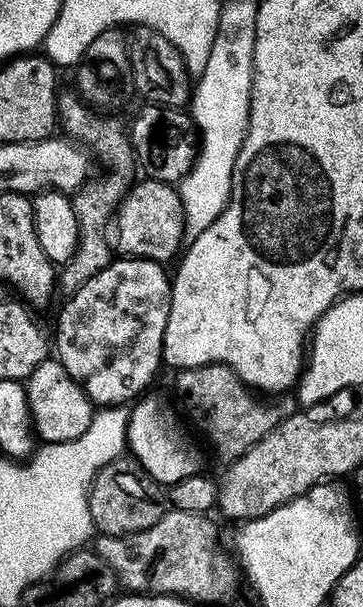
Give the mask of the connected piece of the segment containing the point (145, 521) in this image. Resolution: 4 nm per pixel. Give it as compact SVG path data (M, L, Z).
M130 455L116 458L94 476L94 481L90 484L88 507L95 530L107 537L123 537L144 531L168 512L163 486L152 480L141 463Z

